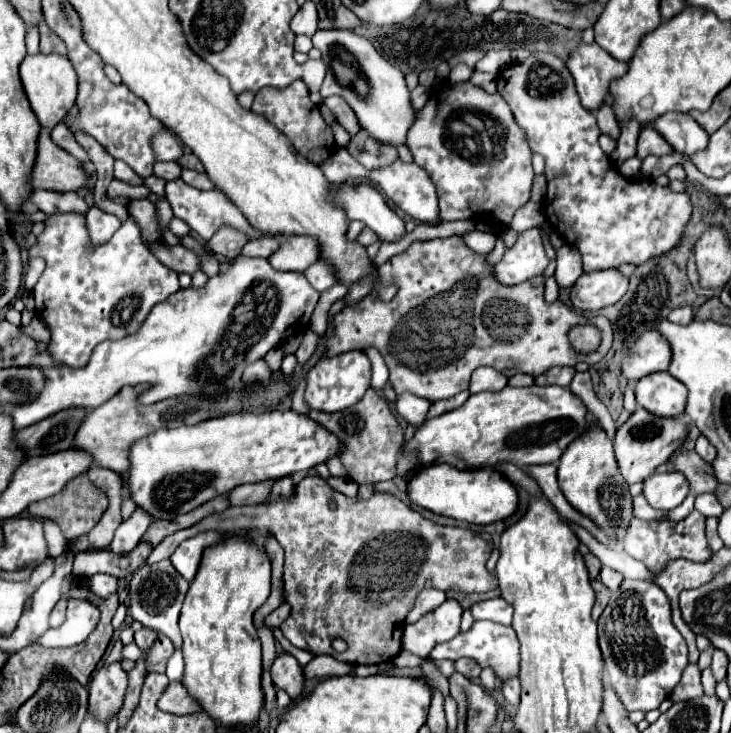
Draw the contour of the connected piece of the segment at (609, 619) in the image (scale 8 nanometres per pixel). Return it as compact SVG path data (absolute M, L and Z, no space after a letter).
M625 579L619 589L613 591L609 605L599 617L599 647L603 653L603 669L615 691L619 693L623 705L629 711L651 711L661 705L663 699L671 695L675 685L681 679L683 669L689 665L687 661L687 643L677 631L677 627L671 621L671 605L667 595L661 587L647 583L647 581L635 581Z

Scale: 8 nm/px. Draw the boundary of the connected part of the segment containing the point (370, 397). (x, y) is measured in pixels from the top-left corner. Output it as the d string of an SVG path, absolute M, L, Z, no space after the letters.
M369 389L365 393L365 397L353 407L347 407L343 411L335 411L335 413L309 411L309 417L313 421L317 421L319 425L327 427L327 431L331 431L343 443L343 447L339 451L339 461L343 463L347 477L351 481L355 481L359 485L365 485L365 483L373 485L379 481L393 479L397 475L397 455L403 445L405 433L395 417L395 413L389 409L387 401L373 389Z

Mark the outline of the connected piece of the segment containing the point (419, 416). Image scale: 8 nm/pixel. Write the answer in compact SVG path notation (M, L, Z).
M413 393L397 395L397 403L395 403L397 413L401 417L405 417L411 425L421 425L425 421L425 417L427 417L429 407L431 407L431 403L427 403L425 399L419 399Z

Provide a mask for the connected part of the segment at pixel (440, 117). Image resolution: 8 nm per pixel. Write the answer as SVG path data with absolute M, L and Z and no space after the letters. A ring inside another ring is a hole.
M469 81L457 85L439 83L433 87L429 101L419 111L415 111L415 123L407 131L405 145L411 151L413 161L427 171L431 183L437 189L439 223L473 219L509 225L515 211L531 199L535 177L531 165L531 149L525 131L515 123L509 105L499 93L487 93Z

